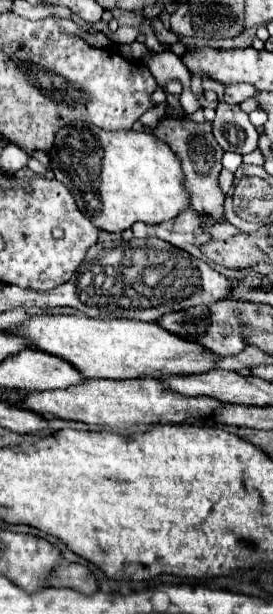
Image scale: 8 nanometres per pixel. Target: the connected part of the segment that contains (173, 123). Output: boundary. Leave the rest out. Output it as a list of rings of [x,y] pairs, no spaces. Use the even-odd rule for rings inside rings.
[[[165,116],[159,120],[159,124],[155,128],[145,126],[145,132],[153,134],[155,138],[167,142],[167,146],[177,154],[177,158],[181,160],[183,166],[183,186],[189,194],[191,200],[191,208],[197,210],[199,214],[207,216],[209,220],[221,220],[223,218],[223,192],[217,186],[217,176],[221,172],[221,156],[223,150],[221,146],[215,142],[213,132],[211,132],[211,124],[197,124],[187,116]],[[197,164],[197,170],[195,170]]]

